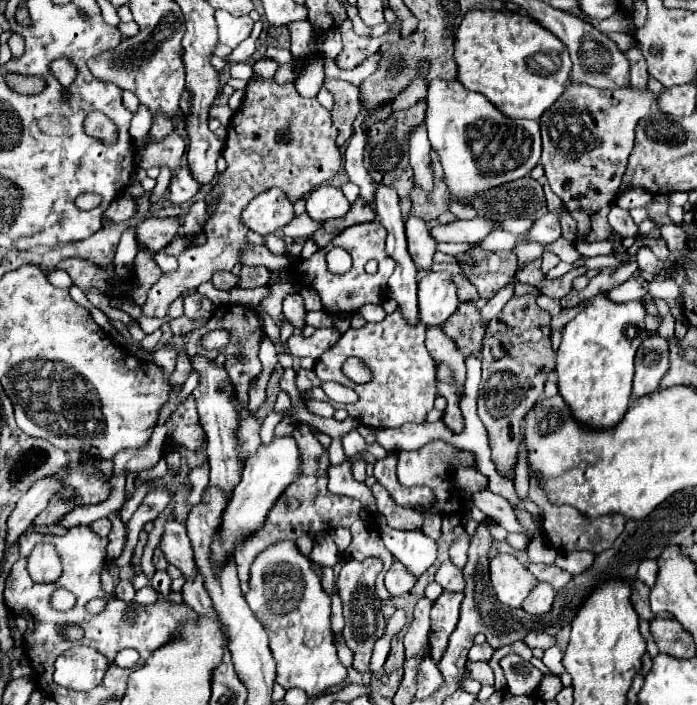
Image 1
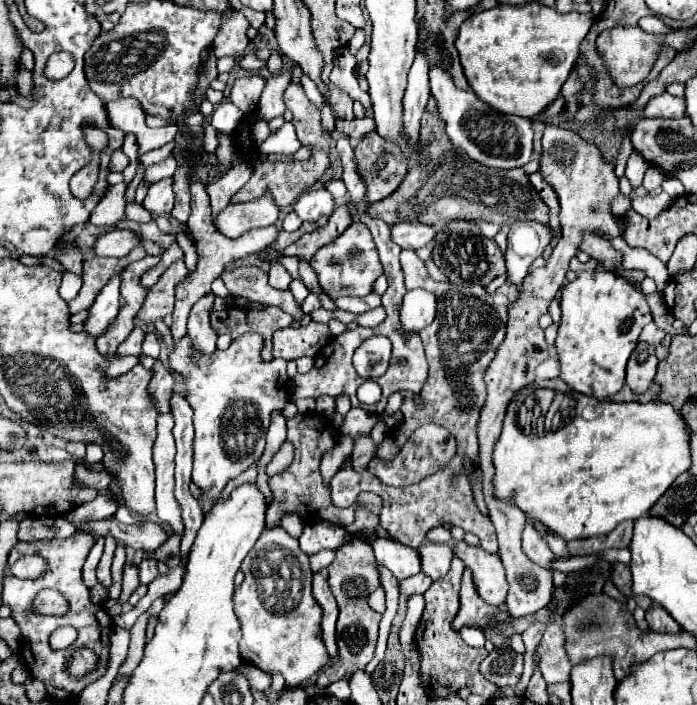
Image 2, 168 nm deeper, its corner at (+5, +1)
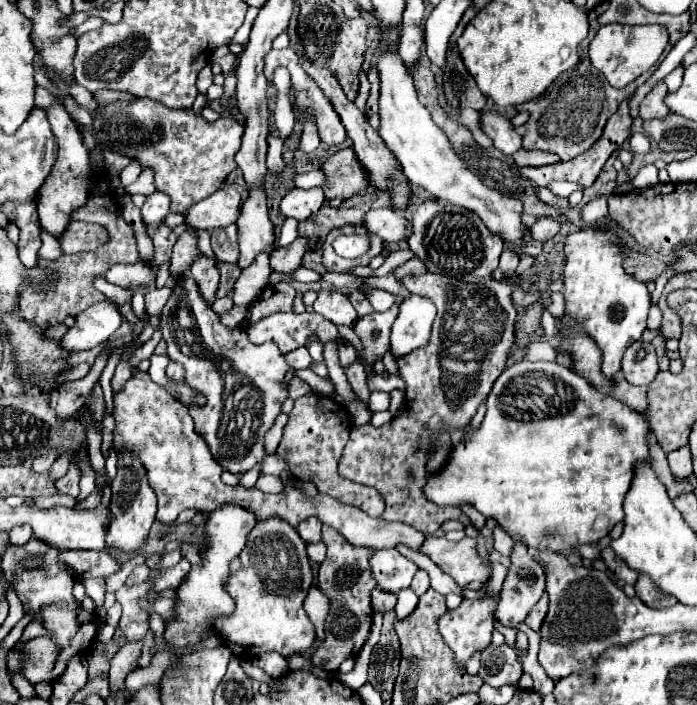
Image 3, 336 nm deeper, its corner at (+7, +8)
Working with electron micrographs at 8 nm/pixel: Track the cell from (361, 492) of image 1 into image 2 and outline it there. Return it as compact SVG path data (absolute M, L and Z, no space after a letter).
M350 409L350 413L344 417L340 431L356 441L360 435L368 435L376 425L376 421L378 421L376 415L370 415L362 409Z

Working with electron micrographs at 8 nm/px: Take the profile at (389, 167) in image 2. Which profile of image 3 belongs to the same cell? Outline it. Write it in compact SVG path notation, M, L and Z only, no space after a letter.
M346 148L332 154L320 170L326 174L326 184L322 186L326 200L350 198L358 192L368 190L368 180L360 162L356 162L354 150Z

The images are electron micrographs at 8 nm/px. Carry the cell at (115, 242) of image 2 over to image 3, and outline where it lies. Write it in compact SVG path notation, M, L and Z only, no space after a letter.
M70 222L68 228L58 236L62 254L78 254L86 250L94 250L104 242L104 226L88 224L88 222Z

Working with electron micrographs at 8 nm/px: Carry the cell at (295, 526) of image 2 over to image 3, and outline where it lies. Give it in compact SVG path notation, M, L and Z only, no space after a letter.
M260 474L258 482L256 482L256 488L262 490L262 492L274 492L278 494L278 490L284 490L284 484L278 476L266 476L266 474Z

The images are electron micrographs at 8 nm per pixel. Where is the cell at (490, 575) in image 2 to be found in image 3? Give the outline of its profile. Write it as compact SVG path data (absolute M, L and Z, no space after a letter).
M428 536L420 546L442 572L452 576L460 588L480 590L490 578L490 566L480 562L476 554L476 542L464 538L460 542L450 542L444 536Z

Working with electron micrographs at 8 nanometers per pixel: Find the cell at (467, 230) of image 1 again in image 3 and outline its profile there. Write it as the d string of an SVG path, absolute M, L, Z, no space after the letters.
M378 208L378 210L370 210L364 216L362 226L370 232L380 236L384 242L398 242L406 236L406 232L410 230L408 220L402 214L396 214L396 210L390 208Z

